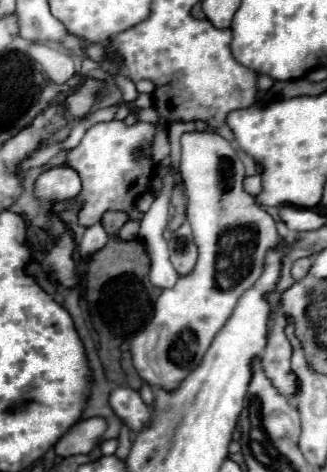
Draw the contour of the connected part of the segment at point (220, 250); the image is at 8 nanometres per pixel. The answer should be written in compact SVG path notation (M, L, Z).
M211 131L185 133L181 137L179 173L189 199L187 221L193 229L193 237L199 247L199 259L195 269L189 275L179 277L175 287L163 289L163 293L154 303L151 323L145 326L145 331L139 331L134 335L129 347L139 377L153 389L163 387L163 391L175 391L175 387L179 387L179 383L183 383L183 379L201 363L203 355L207 353L207 347L223 329L223 323L227 323L231 311L235 311L239 295L243 295L247 287L253 287L259 275L263 273L263 259L267 257L267 251L275 247L275 243L279 243L273 217L265 213L265 209L259 207L255 199L243 191L245 169L237 151L227 139Z

